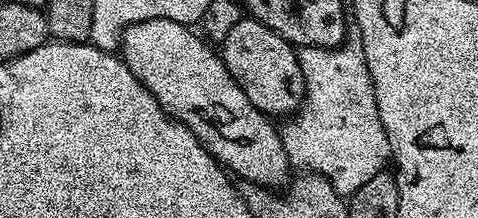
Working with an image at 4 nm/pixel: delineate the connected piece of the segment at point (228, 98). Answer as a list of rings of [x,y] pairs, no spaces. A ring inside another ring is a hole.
[[[152,18],[144,22],[125,25],[120,32],[120,55],[128,66],[128,70],[132,70],[132,74],[136,74],[136,78],[142,82],[142,85],[145,86],[152,95],[154,95],[156,102],[166,111],[166,115],[178,120],[181,124],[186,126],[188,130],[196,136],[199,142],[212,153],[215,160],[217,160],[223,168],[233,173],[239,181],[248,184],[260,184],[265,188],[273,189],[277,189],[279,186],[287,183],[288,175],[286,176],[286,172],[289,173],[291,171],[291,166],[290,159],[286,156],[286,151],[284,150],[281,131],[279,131],[277,127],[273,128],[273,126],[270,125],[273,123],[268,119],[265,112],[256,110],[256,106],[252,106],[252,102],[248,102],[248,94],[244,94],[244,90],[240,90],[240,86],[232,78],[232,74],[228,74],[228,70],[224,66],[221,55],[219,55],[219,53],[215,51],[193,27],[181,24],[180,22],[172,22],[168,18]]]

